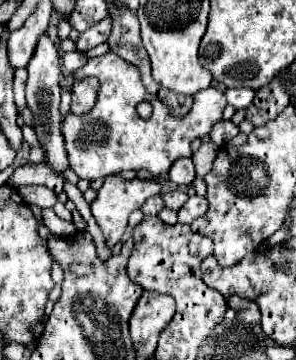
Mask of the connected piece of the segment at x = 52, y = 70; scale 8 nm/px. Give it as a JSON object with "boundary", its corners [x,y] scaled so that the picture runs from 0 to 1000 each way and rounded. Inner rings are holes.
{"boundary":[[[149,97],[149,108],[128,114],[128,131],[95,175],[95,225],[88,225],[88,297],[108,308],[115,325],[115,347],[108,358],[128,375],[135,408],[149,414],[149,442],[142,453],[155,453],[176,475],[189,475],[196,486],[216,492],[216,481],[230,475],[230,436],[223,436],[223,414],[216,414],[216,386],[209,386],[209,364],[203,364],[203,158],[196,142],[182,131],[182,119],[162,108],[162,97]]]}

